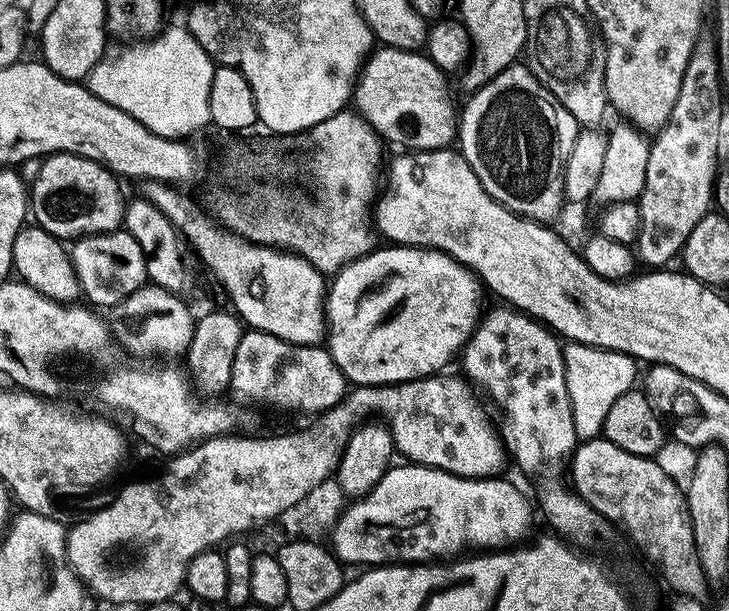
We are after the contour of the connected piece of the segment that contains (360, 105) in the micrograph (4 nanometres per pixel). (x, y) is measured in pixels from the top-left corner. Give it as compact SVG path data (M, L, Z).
M380 46L375 49L365 60L363 68L360 69L360 75L356 78L356 87L354 89L354 108L359 113L359 116L365 120L371 127L372 131L380 135L381 141L392 144L397 144L397 149L400 150L415 150L418 152L433 152L436 148L447 148L457 139L458 136L458 108L452 105L452 96L448 93L448 84L445 73L441 72L439 66L430 59L427 55L421 54L419 51L413 50L407 52L401 48L389 48Z

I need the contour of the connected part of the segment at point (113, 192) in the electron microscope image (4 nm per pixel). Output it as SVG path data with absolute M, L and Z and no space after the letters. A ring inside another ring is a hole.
M54 152L43 157L38 167L36 177L30 180L30 212L33 217L36 215L35 223L50 235L59 238L99 236L102 232L115 232L123 225L126 196L120 193L121 181L101 164L78 154Z

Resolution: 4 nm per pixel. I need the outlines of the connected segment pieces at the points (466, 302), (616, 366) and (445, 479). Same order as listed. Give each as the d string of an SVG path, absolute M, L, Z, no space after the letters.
M383 246L368 252L362 258L351 260L345 264L339 272L331 277L330 287L326 292L324 301L324 319L326 321L326 347L338 370L342 370L345 381L349 385L361 384L405 384L411 380L424 380L428 376L443 373L444 368L452 359L457 359L458 353L468 343L468 339L474 334L477 324L480 322L482 307L480 308L480 292L482 285L476 275L469 268L462 266L454 258L450 258L445 252L439 252L433 248L406 248L403 246Z
M568 342L563 349L566 386L570 390L570 402L574 410L574 430L581 441L595 440L603 433L610 406L614 406L614 401L622 398L622 394L633 391L635 384L632 383L638 380L637 361L621 352L595 348L589 344Z
M397 463L367 496L353 499L344 508L330 533L331 551L337 560L348 566L387 566L393 562L436 562L463 553L464 547L468 550L507 549L525 539L523 536L532 524L532 508L510 481L500 479L455 476L440 468L427 468L425 464Z

